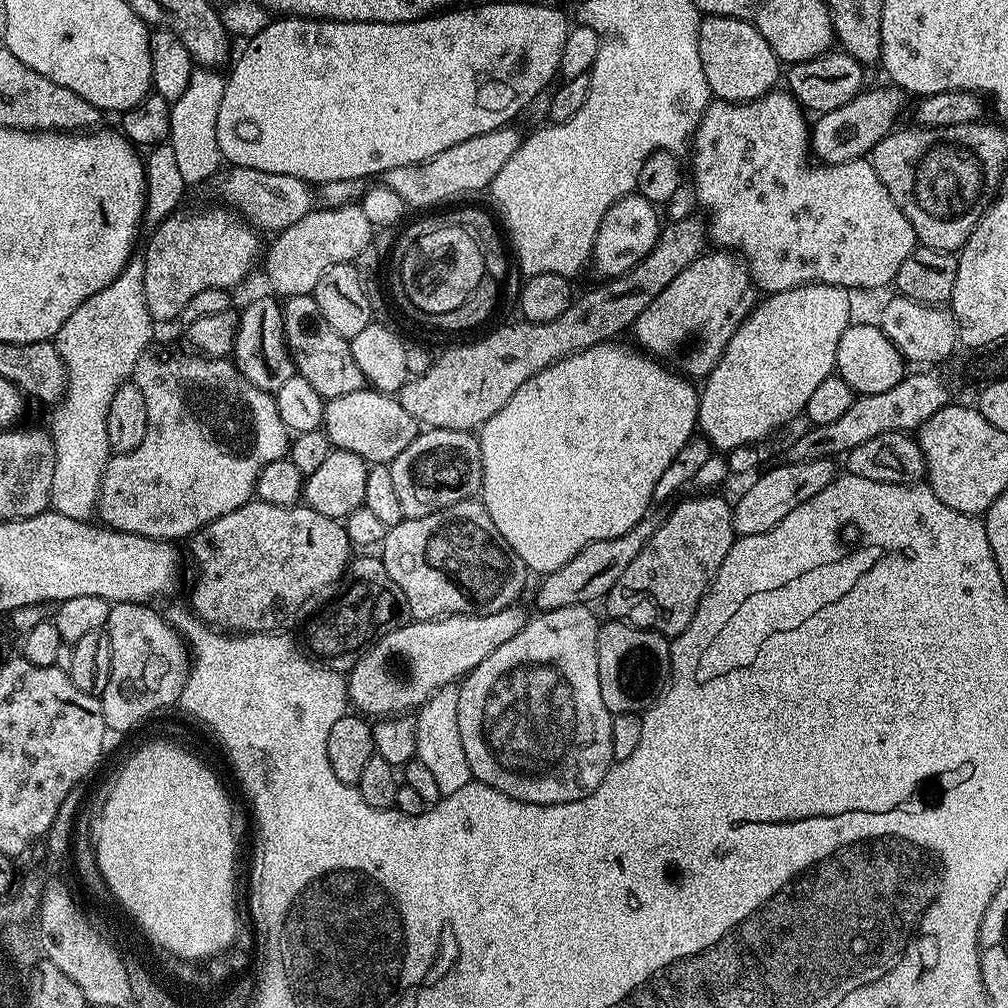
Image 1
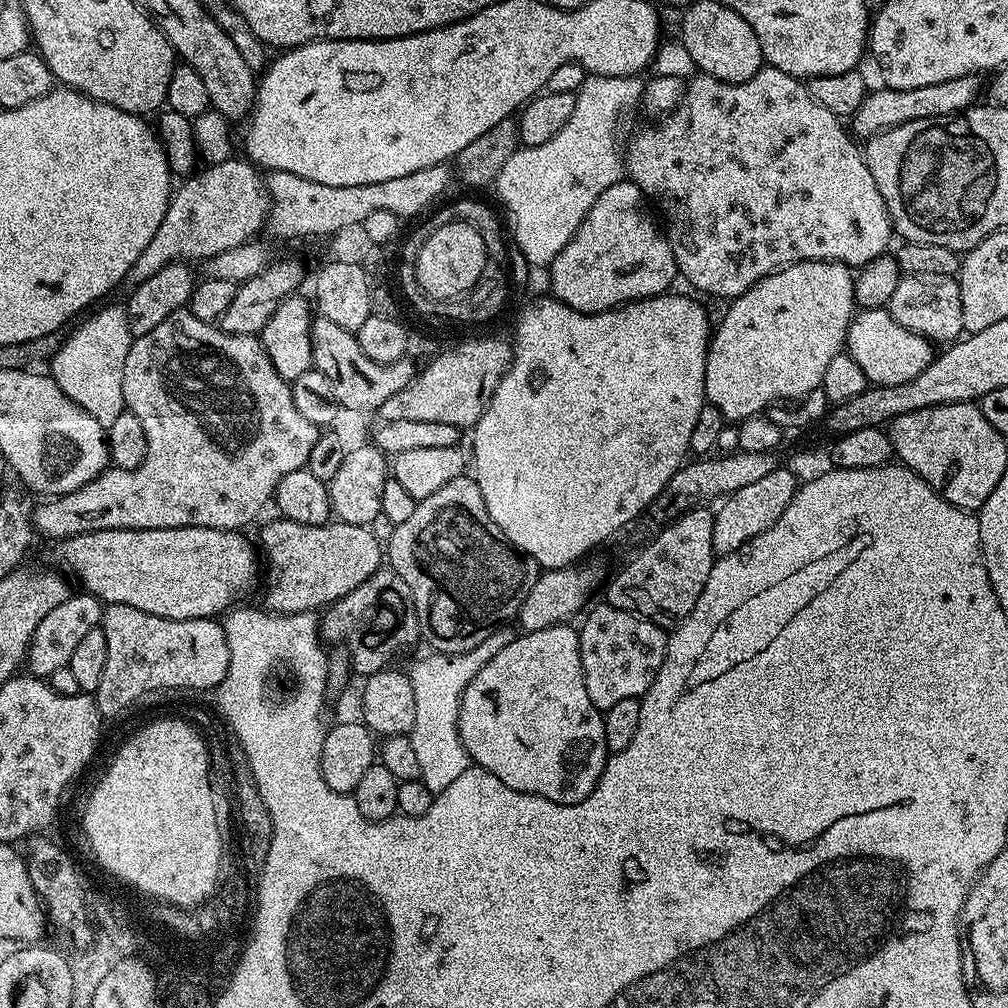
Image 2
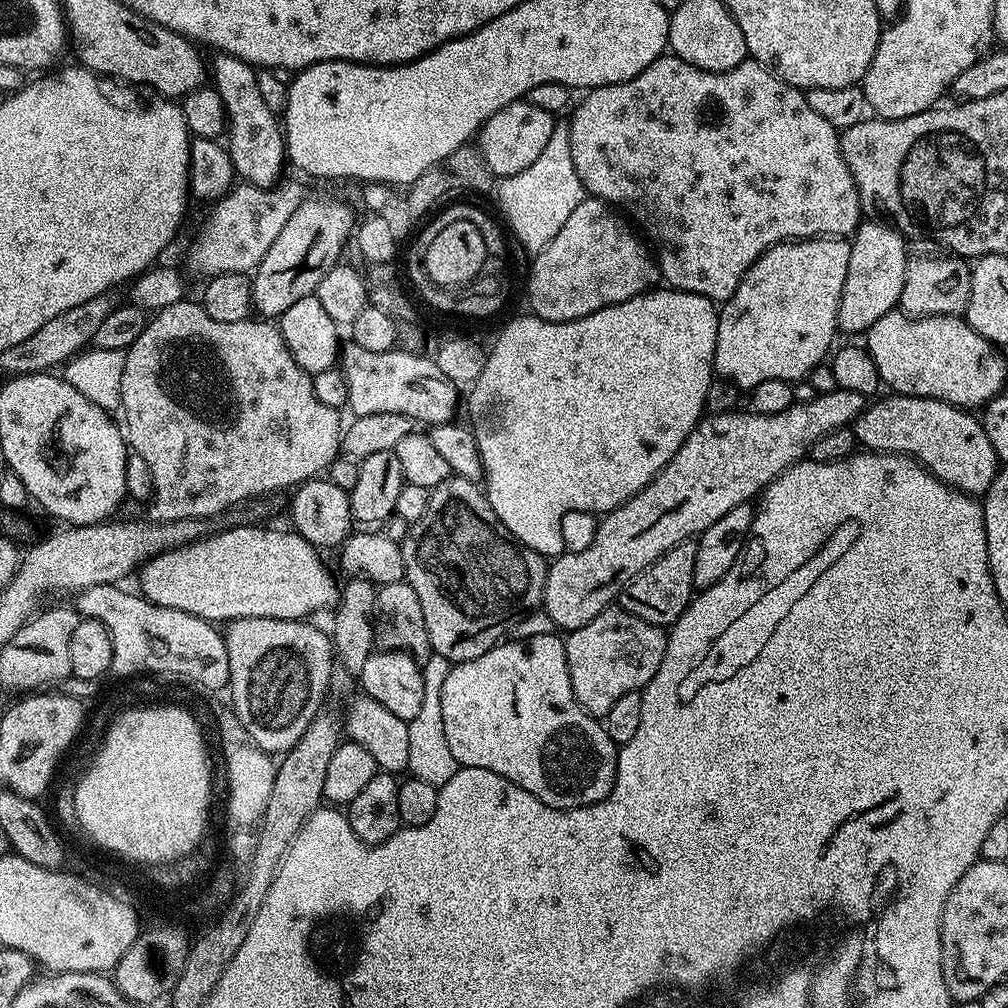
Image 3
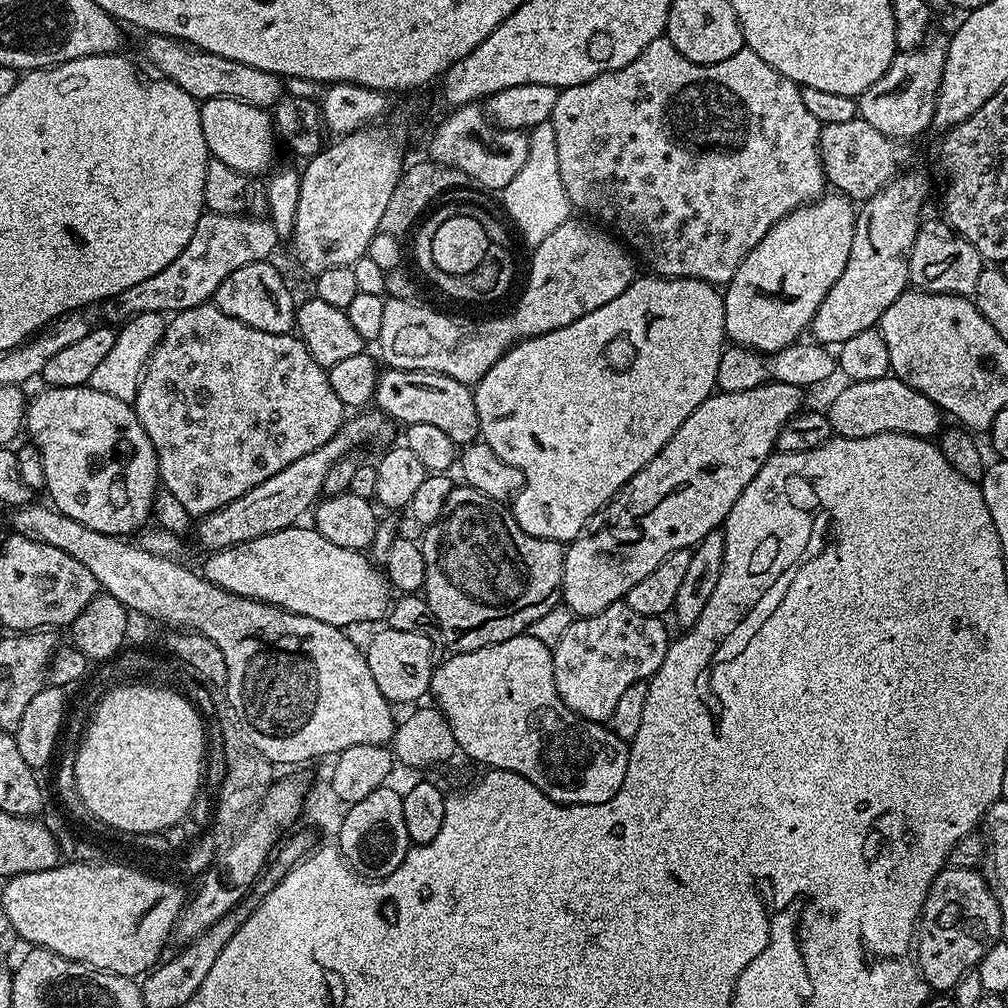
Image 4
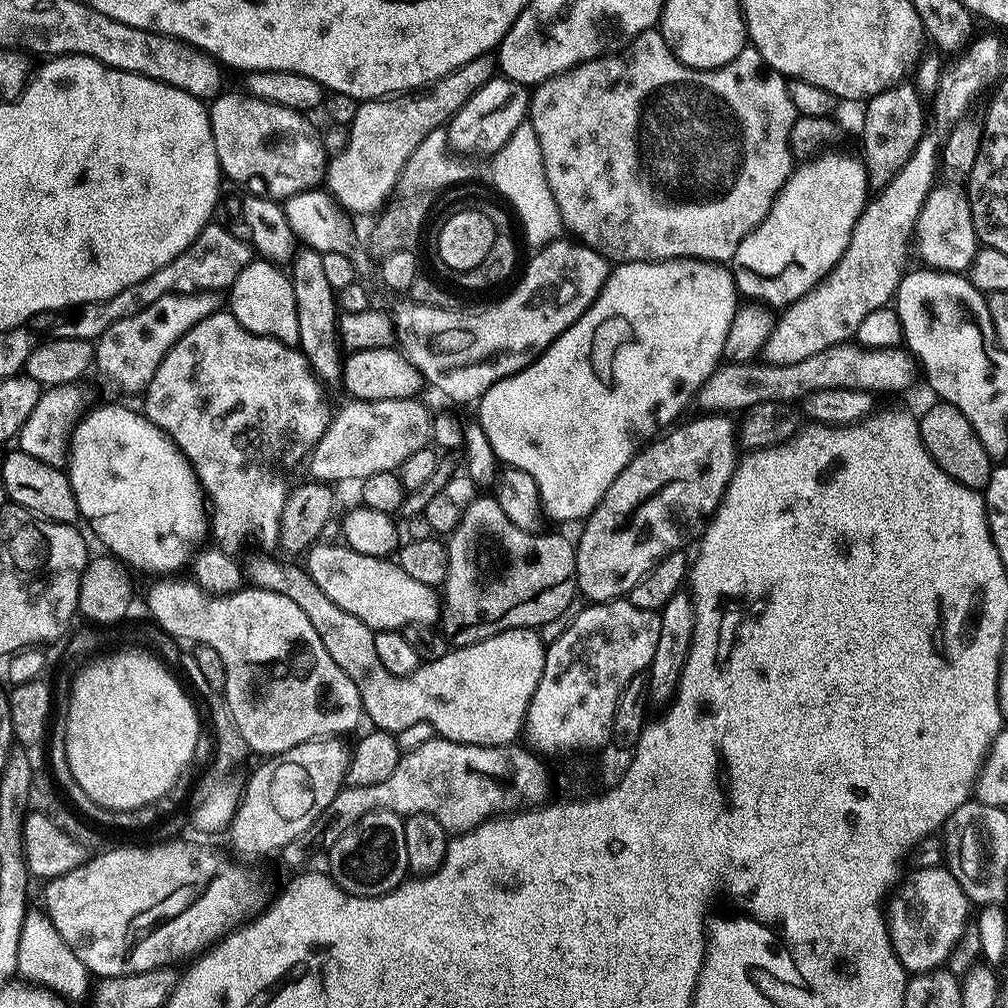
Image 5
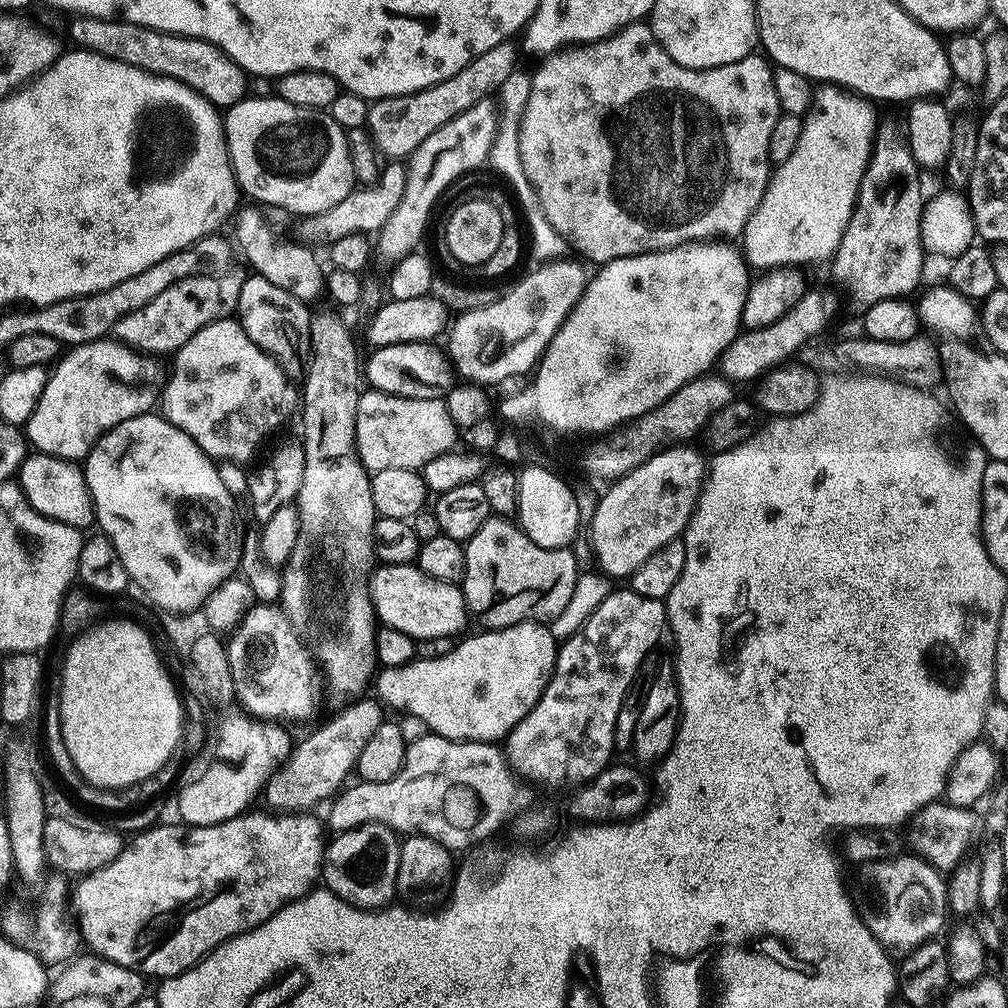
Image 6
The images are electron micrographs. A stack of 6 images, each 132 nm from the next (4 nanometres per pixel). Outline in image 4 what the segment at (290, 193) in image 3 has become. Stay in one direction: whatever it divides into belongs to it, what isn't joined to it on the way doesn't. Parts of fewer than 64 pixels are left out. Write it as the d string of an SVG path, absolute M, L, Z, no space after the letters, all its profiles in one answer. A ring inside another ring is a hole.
M213 212L201 216L194 238L190 238L186 250L182 250L182 254L178 254L166 270L154 274L154 278L146 278L146 282L138 282L138 286L130 286L130 290L122 290L122 294L103 301L103 319L116 326L143 312L175 314L209 303L215 297L218 286L222 286L234 270L250 266L250 262L269 259L273 255L271 252L278 247L272 221L267 218L251 220L250 217L248 214L227 216Z

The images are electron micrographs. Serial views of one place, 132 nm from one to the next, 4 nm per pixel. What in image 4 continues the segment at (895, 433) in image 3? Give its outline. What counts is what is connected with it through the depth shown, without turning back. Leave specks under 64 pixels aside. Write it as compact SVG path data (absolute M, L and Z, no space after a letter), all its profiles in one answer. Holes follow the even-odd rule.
M891 374L874 378L874 382L853 380L843 385L845 388L829 402L826 415L833 433L846 438L870 438L874 434L905 432L911 436L932 438L941 431L941 409L936 407L926 394L906 386Z

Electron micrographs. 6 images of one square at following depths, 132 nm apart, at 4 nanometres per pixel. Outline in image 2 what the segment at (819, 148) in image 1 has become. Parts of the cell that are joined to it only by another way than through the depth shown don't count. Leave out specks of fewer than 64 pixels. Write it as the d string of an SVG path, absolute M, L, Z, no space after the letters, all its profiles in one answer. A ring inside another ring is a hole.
M973 74L959 76L950 82L938 82L930 86L920 86L914 90L898 90L887 86L869 91L865 96L862 106L858 106L856 113L850 117L850 132L857 141L867 142L885 128L897 128L906 122L918 122L919 120L937 120L943 116L955 116L963 114L977 103L976 95L981 95L981 77Z

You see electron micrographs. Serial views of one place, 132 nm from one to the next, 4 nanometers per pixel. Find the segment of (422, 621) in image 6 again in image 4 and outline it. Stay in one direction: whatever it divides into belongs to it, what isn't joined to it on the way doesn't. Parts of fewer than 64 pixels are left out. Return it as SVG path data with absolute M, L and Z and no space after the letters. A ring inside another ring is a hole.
M300 527L283 528L274 534L259 536L211 553L204 568L202 567L204 579L230 594L238 594L242 598L250 598L263 604L273 604L275 608L285 608L294 614L318 618L318 622L332 624L335 628L347 629L348 624L383 621L390 607L390 585L385 573L379 567L373 566L363 551L334 546L334 542L330 542L330 538L322 538L315 527Z

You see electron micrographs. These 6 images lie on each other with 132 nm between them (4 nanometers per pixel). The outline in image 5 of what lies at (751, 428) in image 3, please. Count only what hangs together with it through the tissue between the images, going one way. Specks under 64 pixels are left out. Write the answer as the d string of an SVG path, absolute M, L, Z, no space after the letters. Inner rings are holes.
M700 414L697 420L692 420L689 424L681 423L671 430L665 431L663 435L651 441L647 446L641 447L636 455L633 456L630 463L624 467L622 474L618 474L618 478L614 478L610 490L606 490L606 494L600 499L598 507L583 521L582 527L584 527L584 529L580 532L580 540L577 539L575 541L576 586L579 595L581 597L585 596L585 601L605 604L607 600L618 600L627 597L628 591L631 590L663 556L669 556L670 553L683 549L685 547L683 544L690 543L692 539L693 543L693 541L703 533L709 519L716 513L716 508L719 506L721 500L724 499L724 491L728 489L728 483L732 481L732 475L736 473L738 463L738 455L736 456L736 448L738 449L738 428L735 423L732 425L731 419L733 420L733 417L728 414Z

